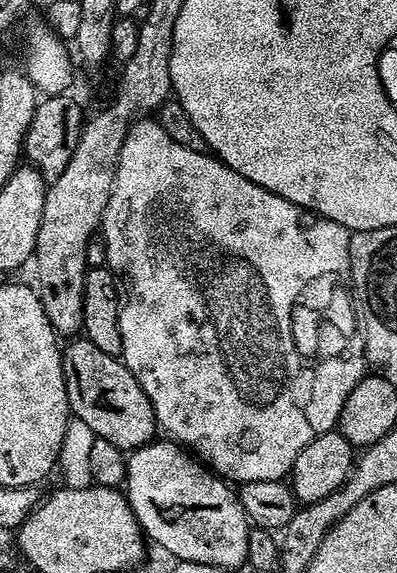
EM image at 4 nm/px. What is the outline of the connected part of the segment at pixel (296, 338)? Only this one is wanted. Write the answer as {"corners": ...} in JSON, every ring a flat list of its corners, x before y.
{"corners":[[137,119,122,142,102,223,103,259,107,267,122,276,124,272,128,279,127,296,120,305,120,356,130,374,138,378,138,386,142,386,146,398,150,398,159,431,199,457,215,475,228,482,236,480,237,485,284,480,291,473,298,454,302,454,318,434,326,434,339,425,342,406,346,406,350,390,354,390,366,374,364,334,358,323,358,309,348,275,350,230,250,182,250,178,242,178,242,174,230,170,230,166,217,160,215,155,178,146,178,142,162,130,159,119,146,119]]}

